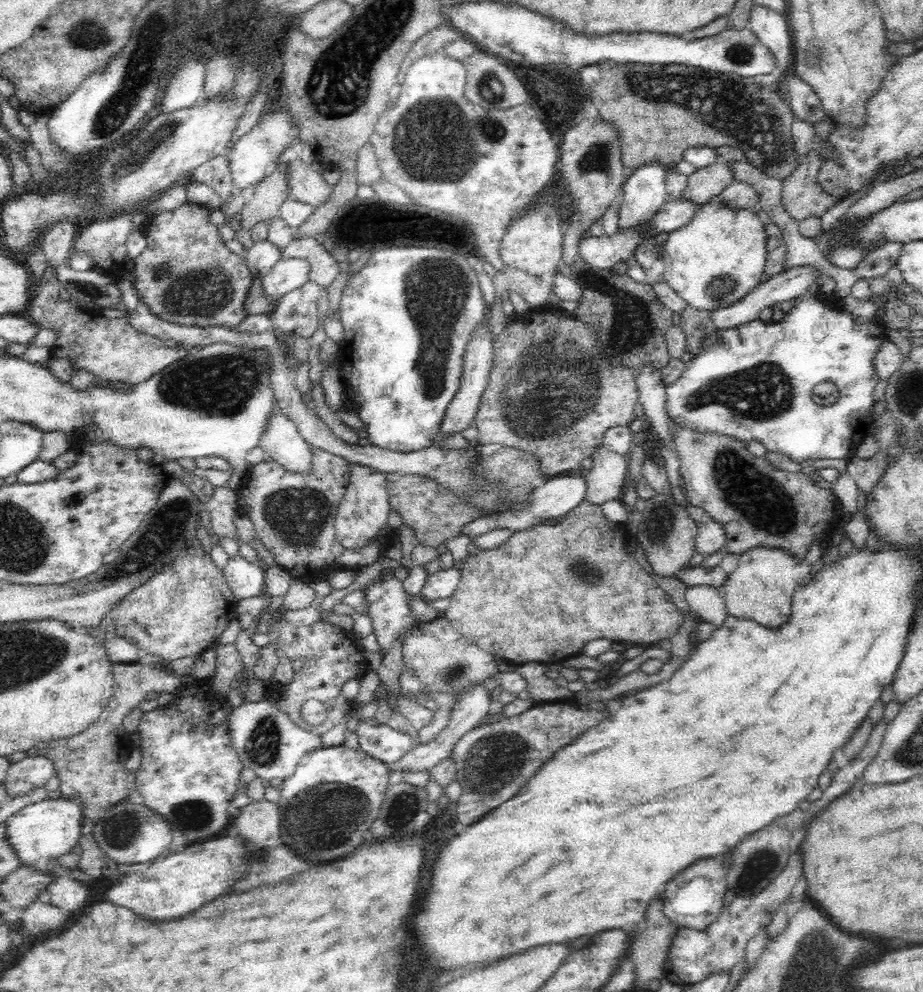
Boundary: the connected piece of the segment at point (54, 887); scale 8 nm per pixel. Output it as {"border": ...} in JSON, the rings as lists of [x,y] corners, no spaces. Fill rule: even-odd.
{"border":[[[68,875],[55,878],[47,886],[47,890],[51,896],[51,904],[70,915],[82,912],[91,894],[89,884],[82,884]]]}

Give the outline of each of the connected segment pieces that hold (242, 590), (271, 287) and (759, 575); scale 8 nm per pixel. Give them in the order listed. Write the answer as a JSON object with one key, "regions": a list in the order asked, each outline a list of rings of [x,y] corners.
{"regions":[[[[242,556],[230,557],[223,574],[237,600],[254,598],[263,593],[265,573],[262,567]]],[[[303,258],[280,259],[262,278],[263,293],[276,304],[284,294],[306,284],[310,274],[310,265]]],[[[775,547],[752,548],[739,555],[737,568],[721,588],[730,616],[752,620],[772,630],[788,623],[796,589],[810,582],[811,565]]]]}

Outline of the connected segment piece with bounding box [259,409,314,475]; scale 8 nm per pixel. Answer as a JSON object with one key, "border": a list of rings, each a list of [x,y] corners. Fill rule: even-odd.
{"border":[[[278,409],[270,414],[259,446],[288,473],[306,475],[312,470],[313,446],[302,438],[296,423]]]}

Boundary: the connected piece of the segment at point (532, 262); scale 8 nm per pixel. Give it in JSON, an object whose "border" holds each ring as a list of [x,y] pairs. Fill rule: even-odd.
{"border":[[[535,199],[531,206],[521,211],[522,216],[512,220],[506,228],[499,244],[499,253],[503,264],[541,278],[547,272],[559,270],[565,227],[558,218],[556,208],[552,208],[548,203],[541,202],[536,205],[534,203],[536,203]]]}

